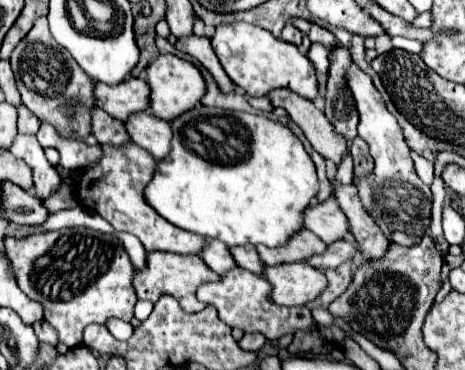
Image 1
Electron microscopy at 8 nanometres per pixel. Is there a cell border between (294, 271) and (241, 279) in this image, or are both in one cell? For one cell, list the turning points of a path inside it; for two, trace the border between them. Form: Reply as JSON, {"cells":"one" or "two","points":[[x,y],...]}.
{"cells":"two","points":[[262,275],[272,286],[269,294],[271,302],[279,306],[306,306]]}

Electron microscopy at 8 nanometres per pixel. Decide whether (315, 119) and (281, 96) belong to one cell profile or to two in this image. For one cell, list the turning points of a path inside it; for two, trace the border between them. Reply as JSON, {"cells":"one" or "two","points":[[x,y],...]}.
{"cells":"one","points":[[299,105]]}

